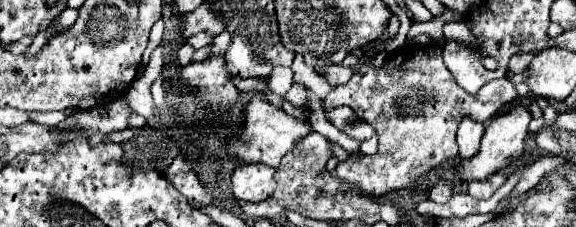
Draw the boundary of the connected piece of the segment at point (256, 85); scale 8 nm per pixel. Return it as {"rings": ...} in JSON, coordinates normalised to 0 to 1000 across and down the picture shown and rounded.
{"rings":[[[401,326],[399,344],[415,401],[465,405],[465,348],[451,344],[420,348]]]}

